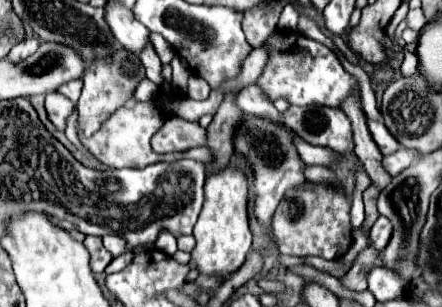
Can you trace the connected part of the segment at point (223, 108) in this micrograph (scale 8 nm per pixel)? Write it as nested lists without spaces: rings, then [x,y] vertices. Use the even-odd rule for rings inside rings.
[[[226,94],[224,102],[220,104],[218,112],[214,114],[212,124],[206,128],[206,148],[212,152],[212,162],[206,166],[208,174],[216,174],[218,170],[224,170],[232,150],[230,150],[230,126],[234,126],[234,118],[238,118],[240,108],[234,104],[234,94]]]

